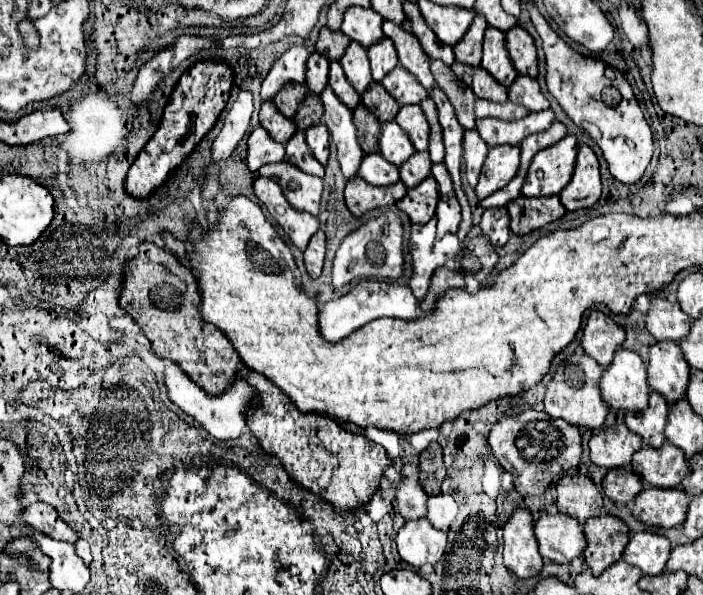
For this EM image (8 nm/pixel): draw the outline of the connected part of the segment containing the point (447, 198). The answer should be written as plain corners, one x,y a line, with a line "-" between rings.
444,163
432,165
432,175
438,181
440,201
436,209
438,219
438,233
444,237
444,233
456,233
460,223
460,205
456,201
456,193
452,189
452,179
448,177
448,169
444,169

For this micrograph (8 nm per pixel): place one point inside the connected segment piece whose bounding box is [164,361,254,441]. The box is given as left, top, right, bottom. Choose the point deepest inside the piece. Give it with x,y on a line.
224,417

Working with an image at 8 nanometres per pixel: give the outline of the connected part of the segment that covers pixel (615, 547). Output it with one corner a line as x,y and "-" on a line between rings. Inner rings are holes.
612,515
588,519
584,523
584,535
586,535
584,559
596,577
622,557
622,551
630,539
626,523

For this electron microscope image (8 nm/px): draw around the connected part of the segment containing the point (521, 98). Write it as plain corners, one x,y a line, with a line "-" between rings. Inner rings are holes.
518,75
516,81
508,87
508,99
512,103
524,105
528,111
544,111
550,107
550,103
540,91
538,81
524,75

